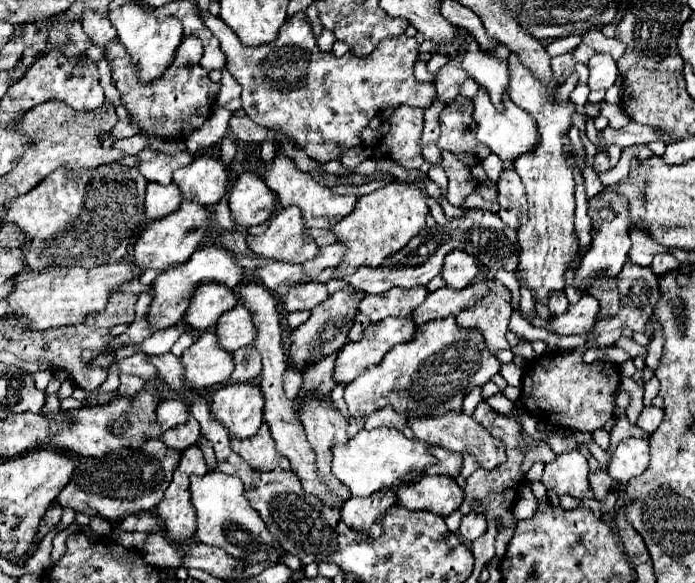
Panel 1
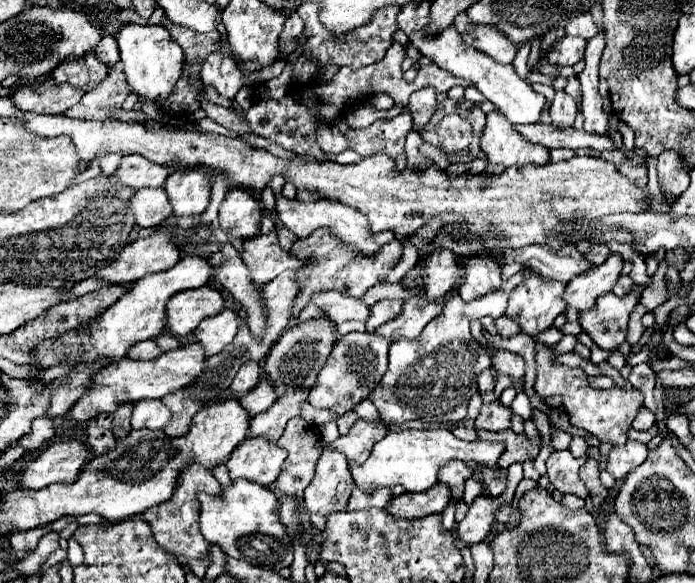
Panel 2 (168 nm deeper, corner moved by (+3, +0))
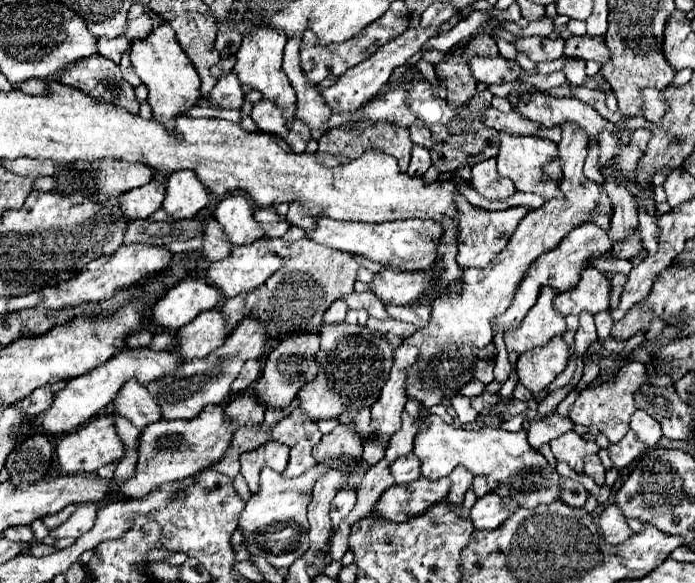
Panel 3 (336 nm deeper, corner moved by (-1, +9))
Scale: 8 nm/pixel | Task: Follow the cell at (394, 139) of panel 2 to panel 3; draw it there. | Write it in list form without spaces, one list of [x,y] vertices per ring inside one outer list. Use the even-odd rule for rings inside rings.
[[[358,121],[358,123],[344,123],[340,127],[334,127],[332,131],[324,133],[318,139],[318,157],[330,157],[330,165],[334,165],[334,161],[348,161],[348,157],[358,157],[358,153],[366,147],[374,147],[374,149],[382,149],[382,153],[390,153],[392,157],[396,157],[400,171],[408,169],[408,161],[410,161],[410,149],[412,149],[412,139],[410,139],[410,131],[408,127],[400,127],[400,125],[392,125],[388,121]]]

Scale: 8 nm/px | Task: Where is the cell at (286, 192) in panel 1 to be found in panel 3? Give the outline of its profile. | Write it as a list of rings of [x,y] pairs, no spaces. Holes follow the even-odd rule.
[[[320,213],[316,217],[316,227],[312,231],[306,231],[306,237],[328,245],[332,249],[364,255],[374,263],[386,263],[394,269],[404,271],[418,271],[428,269],[438,259],[438,247],[434,245],[434,239],[440,239],[442,227],[434,225],[434,221],[424,219],[404,219],[404,221],[388,221],[382,225],[364,225],[356,221],[336,221]]]

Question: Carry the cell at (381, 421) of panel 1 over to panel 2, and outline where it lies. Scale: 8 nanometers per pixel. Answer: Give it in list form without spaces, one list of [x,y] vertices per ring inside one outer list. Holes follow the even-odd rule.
[[[358,420],[348,434],[330,442],[332,450],[338,450],[348,458],[348,462],[364,462],[370,456],[372,446],[386,436],[384,424],[374,424],[366,420]]]

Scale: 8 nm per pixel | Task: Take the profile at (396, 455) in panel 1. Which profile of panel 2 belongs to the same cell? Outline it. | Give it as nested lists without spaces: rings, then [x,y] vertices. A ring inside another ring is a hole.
[[[434,428],[434,430],[400,430],[400,432],[388,432],[380,442],[374,444],[370,458],[362,464],[350,466],[352,478],[356,486],[368,490],[372,486],[404,486],[406,492],[424,492],[438,484],[438,470],[446,466],[450,460],[462,460],[462,462],[476,462],[484,464],[494,470],[496,478],[500,478],[500,466],[498,458],[502,456],[502,442],[464,442],[458,440],[450,430],[446,428]]]

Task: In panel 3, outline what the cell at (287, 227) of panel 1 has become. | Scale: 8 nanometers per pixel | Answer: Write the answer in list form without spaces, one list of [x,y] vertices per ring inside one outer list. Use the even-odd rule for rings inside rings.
[[[260,237],[250,245],[240,245],[232,251],[232,257],[228,261],[222,263],[210,263],[208,267],[208,281],[210,285],[216,285],[226,297],[236,297],[238,293],[244,291],[252,291],[256,287],[260,287],[272,273],[276,273],[288,259],[286,257],[278,257],[276,253],[272,253],[266,245],[268,237]]]

